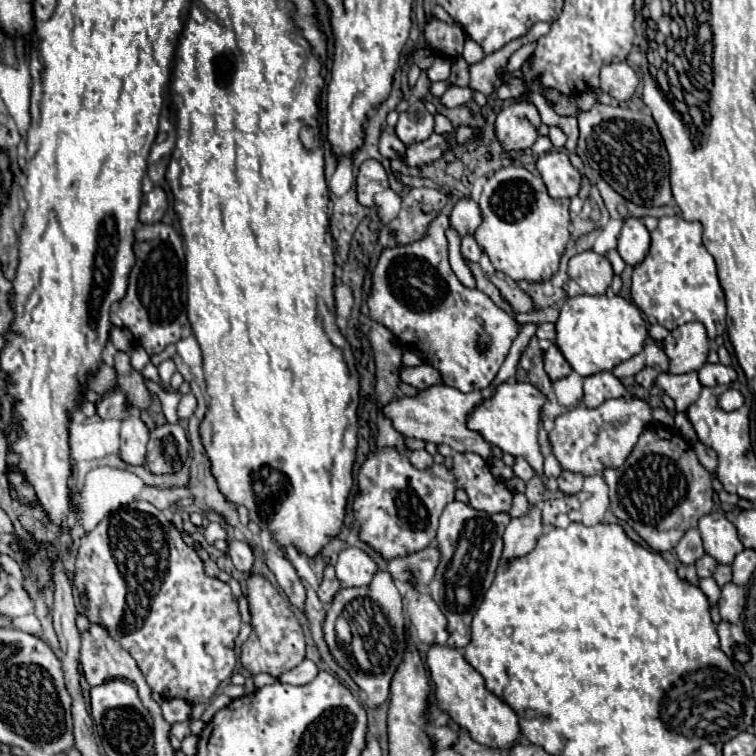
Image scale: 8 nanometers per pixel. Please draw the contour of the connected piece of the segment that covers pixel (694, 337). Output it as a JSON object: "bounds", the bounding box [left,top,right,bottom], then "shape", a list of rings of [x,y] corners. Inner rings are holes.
{"bounds":[662,323,710,373],"shape":[[[686,323],[670,331],[662,341],[664,351],[670,359],[670,373],[698,371],[708,357],[710,341],[702,323]]]}

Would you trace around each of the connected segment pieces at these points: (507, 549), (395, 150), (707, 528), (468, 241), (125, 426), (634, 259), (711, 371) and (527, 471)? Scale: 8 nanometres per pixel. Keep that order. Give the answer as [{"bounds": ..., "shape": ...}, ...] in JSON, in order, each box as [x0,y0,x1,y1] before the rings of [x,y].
[{"bounds":[502,507,542,561],"shape":[[[532,507],[530,513],[512,519],[504,531],[504,549],[502,559],[512,561],[530,553],[536,545],[536,539],[542,535],[542,519],[540,509]]]},{"bounds":[380,111,406,159],"shape":[[[392,111],[388,113],[386,118],[386,127],[382,131],[382,137],[380,137],[380,153],[388,159],[402,159],[404,151],[406,151],[406,145],[396,137],[394,127],[398,121],[399,113]]]},{"bounds":[698,511,744,565],"shape":[[[722,511],[704,515],[698,521],[698,529],[702,533],[706,553],[710,553],[718,563],[730,565],[734,557],[744,549],[744,545],[738,539],[736,527],[724,517]]]},{"bounds":[462,235,482,261],"shape":[[[466,235],[462,239],[462,255],[468,259],[468,261],[478,261],[480,255],[482,255],[482,249],[478,247],[476,239],[472,235]]]},{"bounds":[120,413,148,465],"shape":[[[130,413],[122,419],[120,429],[120,457],[130,465],[142,465],[146,457],[146,443],[148,443],[148,427],[142,423],[138,413]]]},{"bounds":[618,217,650,265],"shape":[[[638,217],[626,219],[622,233],[618,237],[618,253],[628,265],[636,265],[644,259],[650,247],[650,233],[644,227],[644,221]]]},{"bounds":[698,363,736,387],"shape":[[[706,363],[698,371],[698,377],[700,377],[700,383],[704,387],[716,387],[716,385],[722,385],[722,383],[732,383],[736,379],[736,371],[732,367],[722,365],[722,363],[716,363],[716,365]]]},{"bounds":[514,457,534,481],"shape":[[[518,457],[516,459],[516,463],[514,463],[514,473],[516,473],[516,477],[520,477],[520,479],[524,479],[524,481],[528,481],[528,479],[532,479],[532,475],[534,475],[534,469],[528,465],[528,461],[526,459],[522,459],[522,457]]]}]

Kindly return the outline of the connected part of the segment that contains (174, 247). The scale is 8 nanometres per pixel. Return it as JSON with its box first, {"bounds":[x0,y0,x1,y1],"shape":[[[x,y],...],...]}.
{"bounds":[116,221,192,355],"shape":[[[162,221],[146,225],[140,223],[134,233],[136,263],[128,275],[128,289],[124,299],[116,305],[116,315],[148,355],[162,353],[166,345],[192,335],[186,317],[186,271],[184,245],[172,225]]]}

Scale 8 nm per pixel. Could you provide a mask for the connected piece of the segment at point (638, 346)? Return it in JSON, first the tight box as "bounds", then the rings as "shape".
{"bounds":[556,295,648,377],"shape":[[[578,295],[564,301],[556,335],[556,345],[572,369],[582,377],[590,377],[600,371],[612,371],[616,365],[640,353],[648,337],[648,327],[640,309],[620,295]]]}

